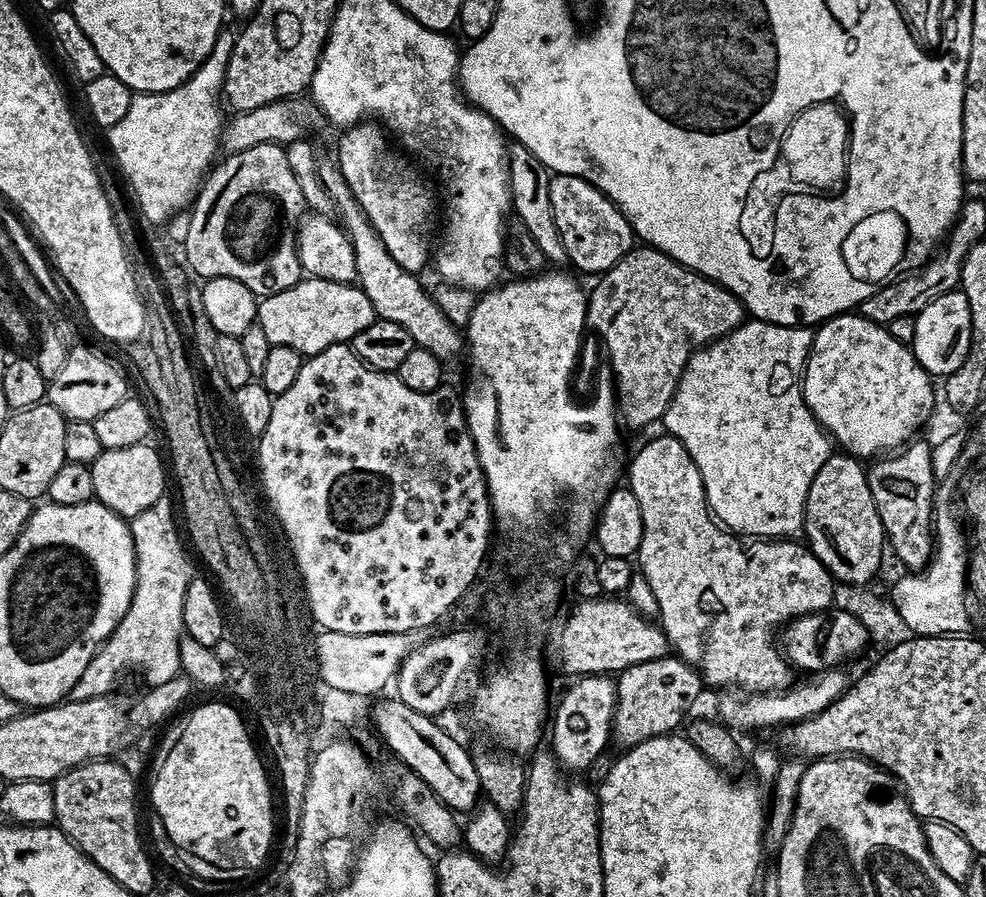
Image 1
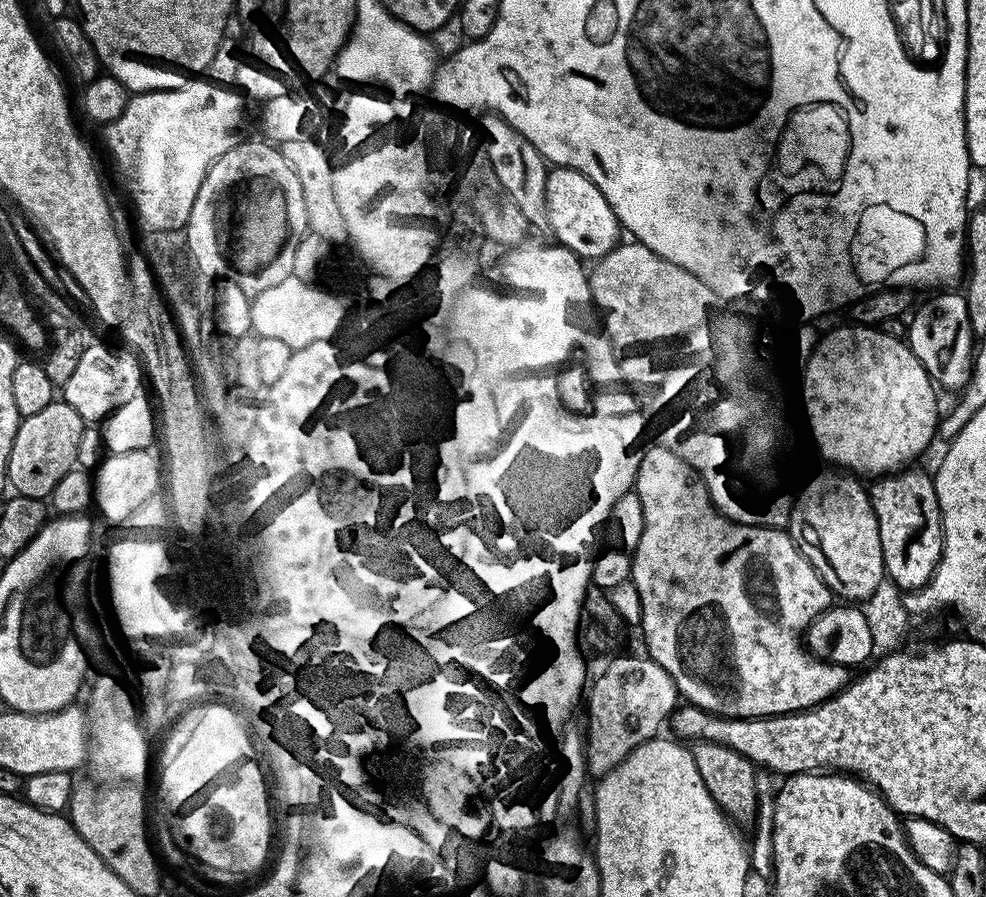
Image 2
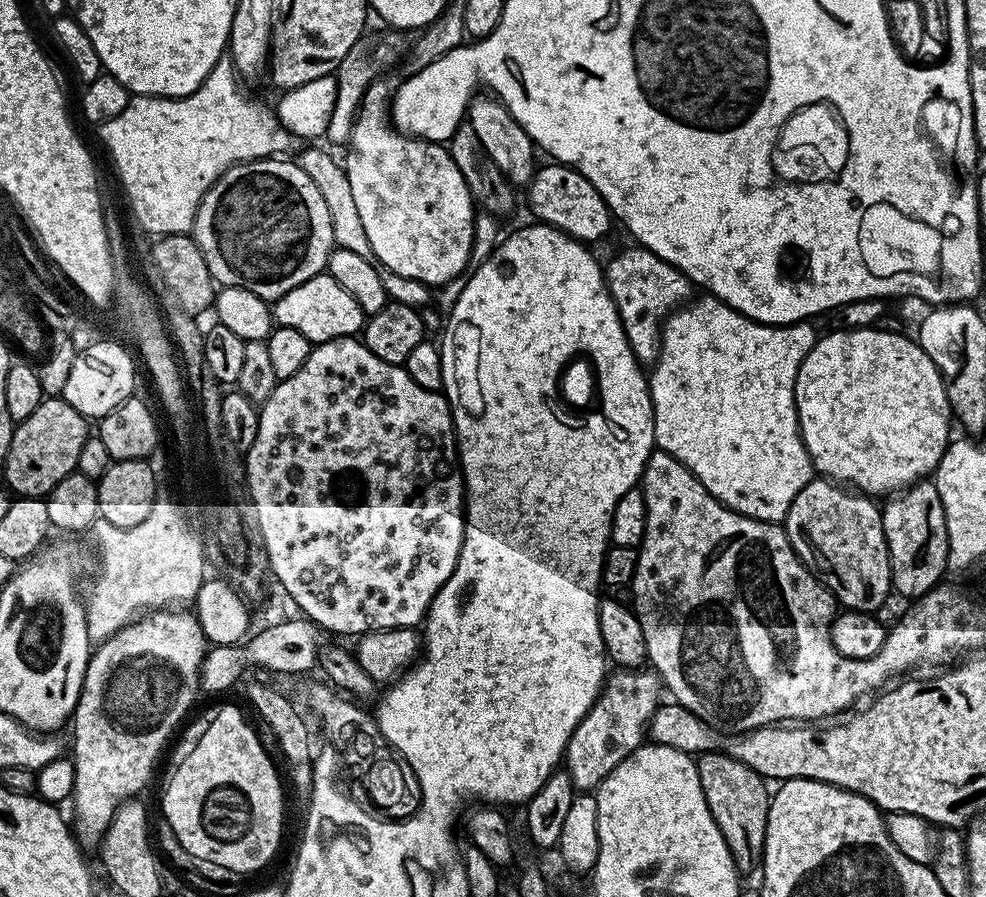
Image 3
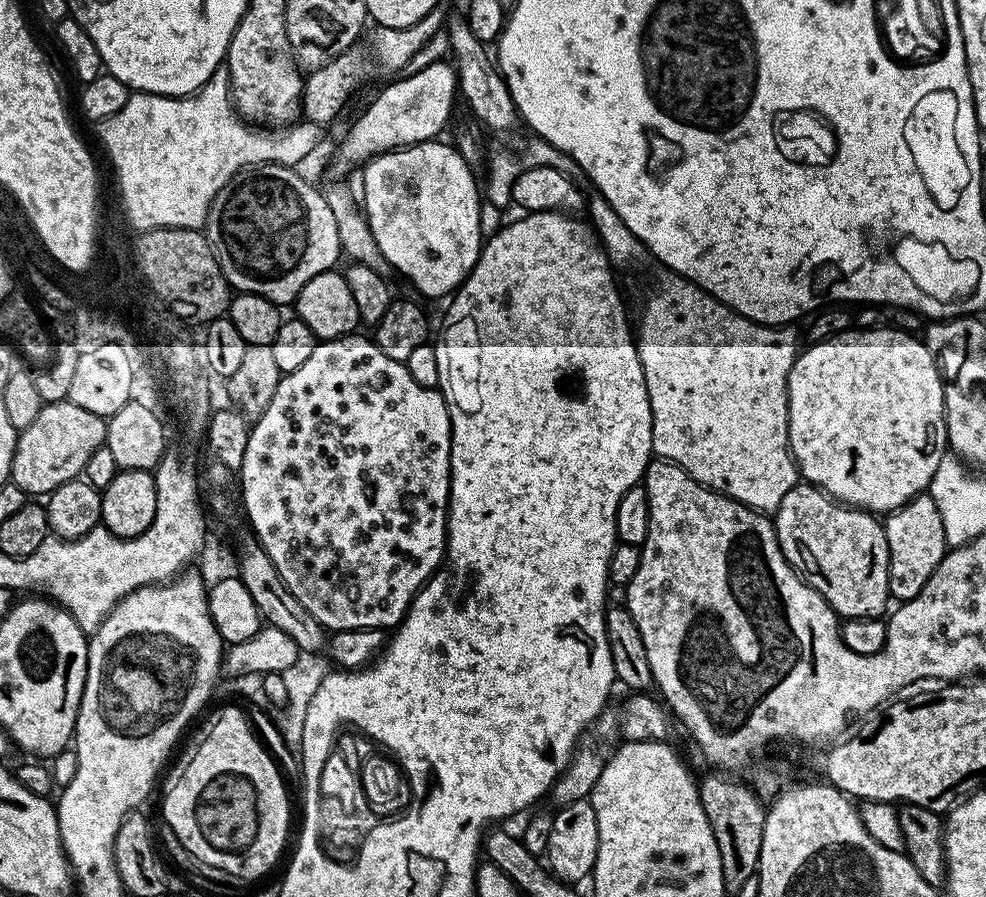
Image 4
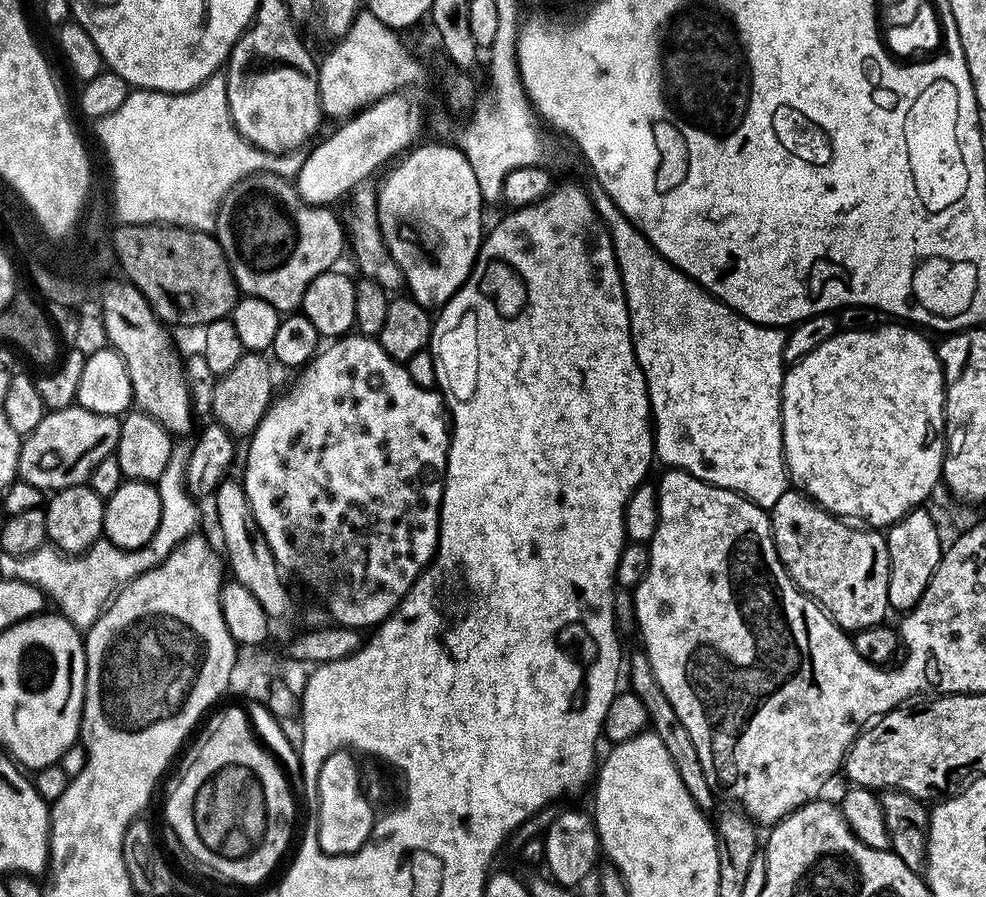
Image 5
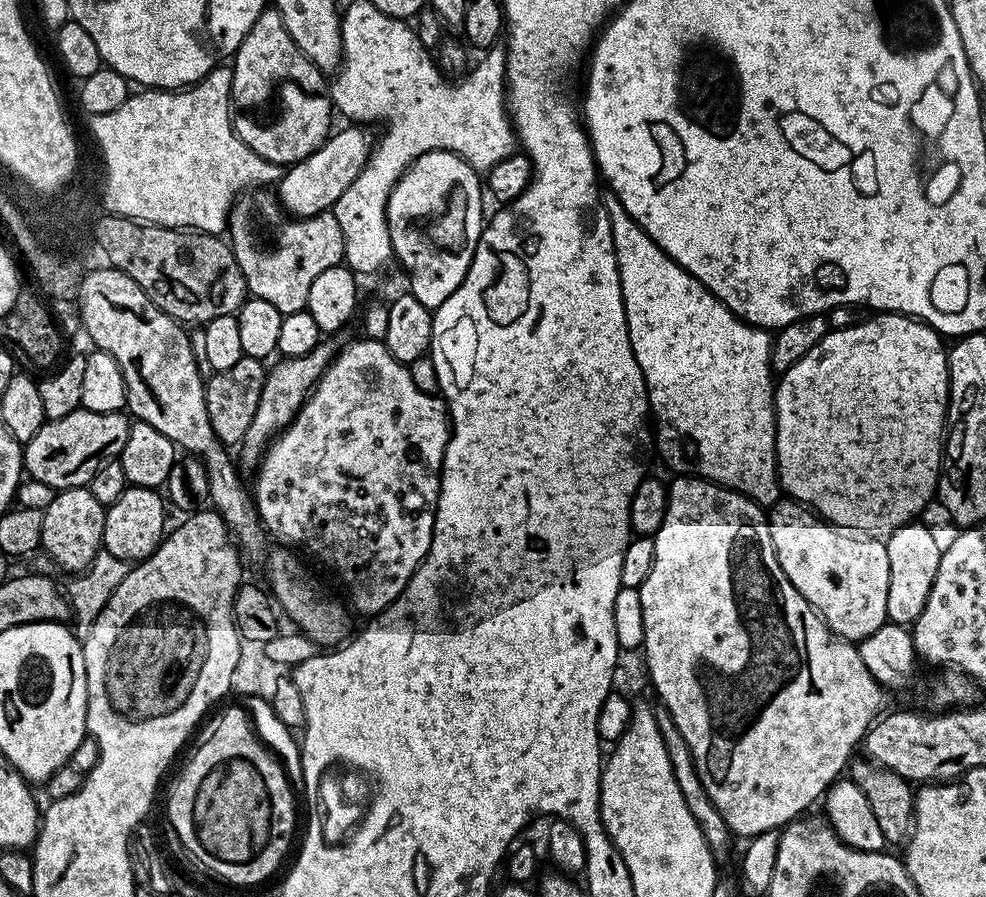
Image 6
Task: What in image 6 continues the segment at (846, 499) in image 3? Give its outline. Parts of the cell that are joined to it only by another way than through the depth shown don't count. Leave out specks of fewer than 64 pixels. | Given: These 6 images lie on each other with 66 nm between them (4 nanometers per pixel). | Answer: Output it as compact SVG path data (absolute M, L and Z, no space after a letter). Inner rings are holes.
M791 498L777 500L767 509L766 515L770 542L774 542L782 574L790 578L794 590L798 590L798 594L806 598L808 605L824 619L824 624L835 636L849 642L859 642L885 624L888 620L886 594L890 590L890 558L888 545L883 539L841 530L835 524L821 520L811 508Z

